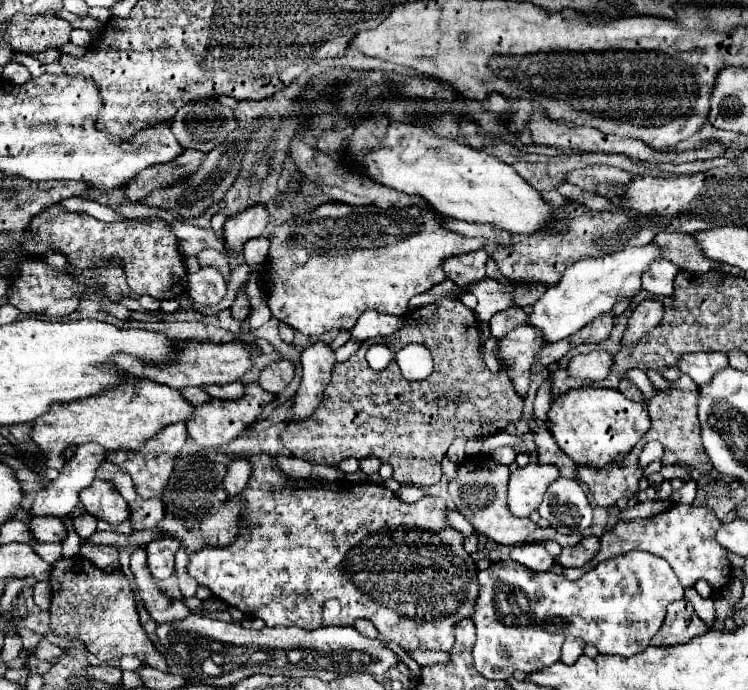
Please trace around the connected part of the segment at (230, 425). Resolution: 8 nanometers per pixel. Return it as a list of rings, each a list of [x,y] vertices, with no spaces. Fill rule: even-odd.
[[[250,382],[244,386],[244,396],[240,400],[210,400],[208,404],[196,406],[194,414],[190,416],[190,422],[186,422],[190,436],[204,446],[220,446],[230,440],[234,440],[244,428],[248,428],[256,416],[262,414],[264,406],[274,402],[278,396],[266,392],[258,382]]]

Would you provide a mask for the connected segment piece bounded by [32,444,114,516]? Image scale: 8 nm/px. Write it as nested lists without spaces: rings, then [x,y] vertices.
[[[82,444],[78,446],[70,460],[64,464],[64,468],[60,470],[58,478],[50,484],[46,484],[42,490],[38,490],[36,494],[36,500],[34,500],[34,506],[32,506],[32,514],[40,514],[40,516],[66,516],[72,512],[72,508],[76,506],[78,502],[78,492],[86,486],[90,486],[96,478],[96,470],[100,468],[100,464],[106,460],[106,456],[114,452],[114,450],[104,450],[100,448],[98,444]]]

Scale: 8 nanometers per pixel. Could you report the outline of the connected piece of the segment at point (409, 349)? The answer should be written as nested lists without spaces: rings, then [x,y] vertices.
[[[406,344],[396,352],[394,360],[398,362],[402,376],[412,382],[424,380],[432,374],[432,356],[422,344]]]

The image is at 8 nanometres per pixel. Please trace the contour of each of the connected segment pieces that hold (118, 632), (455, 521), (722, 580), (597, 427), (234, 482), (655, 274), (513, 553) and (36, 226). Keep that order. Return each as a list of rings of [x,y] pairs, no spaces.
[[[82,556],[60,558],[50,572],[52,606],[50,606],[50,630],[56,636],[82,640],[86,650],[102,662],[122,658],[124,654],[140,658],[144,664],[154,666],[160,672],[168,672],[164,656],[148,640],[140,626],[136,600],[130,590],[128,578],[122,572],[108,574]]]
[[[448,512],[448,518],[450,518],[452,526],[454,526],[458,532],[462,532],[464,536],[476,536],[476,532],[474,532],[472,524],[470,524],[464,516],[460,516],[458,512]]]
[[[674,504],[662,514],[654,518],[638,518],[634,522],[618,522],[610,532],[600,538],[600,550],[596,558],[590,560],[590,568],[604,562],[606,558],[626,554],[632,550],[646,550],[670,562],[672,570],[680,578],[682,586],[694,586],[696,580],[706,580],[714,590],[722,590],[730,578],[732,568],[726,560],[726,550],[716,542],[714,534],[722,522],[714,518],[714,512],[704,506],[690,506],[690,504]]]
[[[572,388],[552,400],[548,408],[548,430],[556,438],[560,450],[576,464],[604,468],[612,460],[626,456],[650,426],[642,404],[632,402],[614,388]]]
[[[238,458],[234,460],[230,466],[228,466],[228,476],[226,476],[226,490],[230,496],[234,494],[240,494],[246,486],[248,486],[248,480],[252,476],[252,464],[244,458]]]
[[[656,258],[648,270],[642,272],[642,288],[652,292],[652,294],[660,294],[660,296],[672,296],[674,292],[674,276],[678,274],[678,266],[664,260],[664,258]]]
[[[522,544],[510,550],[510,560],[526,566],[532,572],[548,572],[554,564],[554,558],[538,544]]]
[[[50,204],[30,220],[21,250],[35,255],[58,252],[82,270],[100,268],[110,264],[114,256],[120,256],[120,266],[132,292],[148,294],[156,300],[172,300],[186,292],[186,268],[178,254],[176,238],[162,218],[106,224],[84,212],[68,212],[60,204]]]

